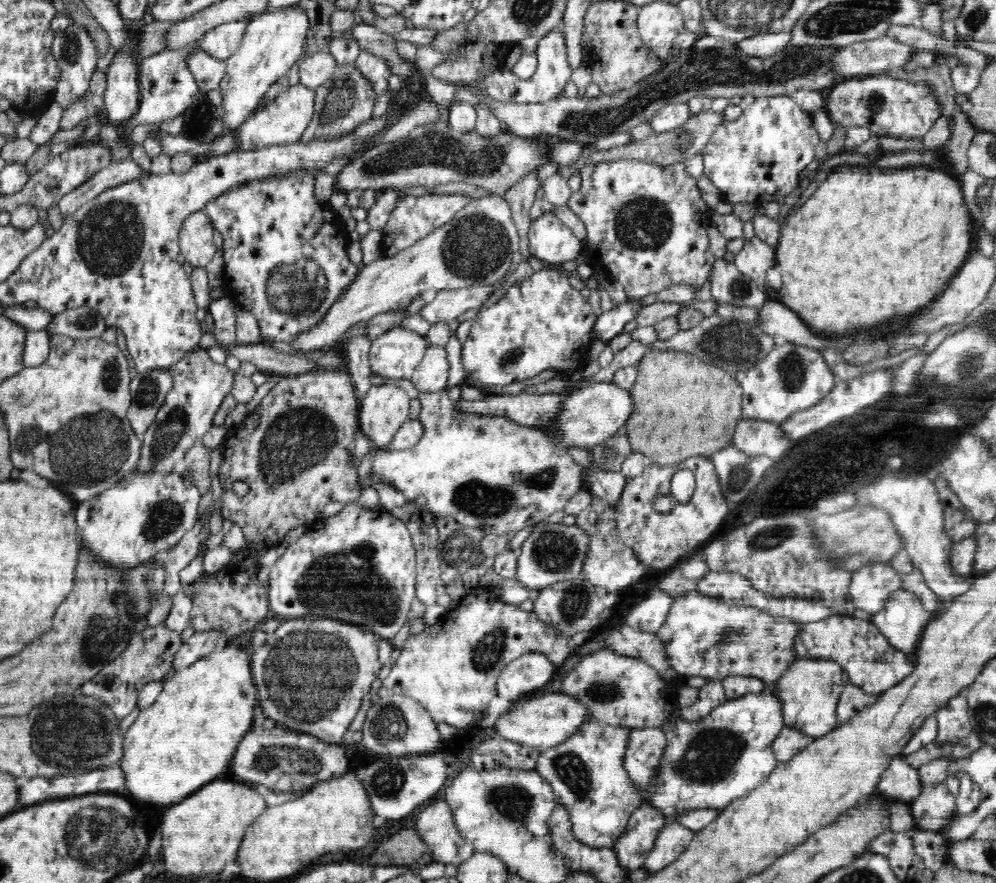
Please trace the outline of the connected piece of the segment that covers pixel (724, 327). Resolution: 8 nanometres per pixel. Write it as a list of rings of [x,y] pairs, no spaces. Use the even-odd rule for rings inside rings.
[[[734,305],[734,320],[711,315],[704,317],[696,326],[681,330],[668,340],[656,339],[647,350],[675,350],[696,354],[700,360],[726,370],[746,370],[748,366],[763,359],[773,347],[775,340],[757,326],[757,308]]]

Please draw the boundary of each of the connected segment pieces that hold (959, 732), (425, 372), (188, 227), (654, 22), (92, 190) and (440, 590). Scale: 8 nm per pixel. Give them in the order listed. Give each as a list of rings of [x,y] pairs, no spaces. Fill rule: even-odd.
[[[965,693],[953,696],[947,703],[934,715],[937,718],[938,732],[932,746],[936,748],[940,748],[940,744],[948,742],[950,738],[964,739],[970,732],[971,722]]]
[[[428,345],[422,360],[413,370],[410,382],[419,392],[444,389],[449,375],[449,362],[445,348]]]
[[[205,209],[190,213],[179,231],[179,253],[193,268],[205,268],[217,249],[212,241],[214,226]]]
[[[655,1],[639,8],[637,29],[652,55],[664,61],[669,58],[674,39],[686,28],[678,6]]]
[[[126,157],[119,161],[113,159],[106,168],[92,175],[82,186],[65,194],[57,202],[60,214],[64,217],[70,216],[83,204],[102,194],[104,190],[139,179],[142,171],[144,170],[141,166],[131,158]]]
[[[406,502],[404,506],[395,508],[390,511],[396,518],[399,518],[411,534],[411,539],[416,550],[416,570],[417,583],[415,584],[415,596],[423,602],[424,605],[430,606],[438,602],[438,596],[442,596],[446,590],[446,584],[441,577],[441,561],[438,555],[438,529],[435,525],[435,515],[426,507],[420,508],[414,502]]]

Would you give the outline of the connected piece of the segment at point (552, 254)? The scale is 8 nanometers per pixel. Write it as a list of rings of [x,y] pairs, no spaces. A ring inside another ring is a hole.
[[[553,211],[534,220],[528,231],[528,250],[531,256],[555,267],[576,260],[583,252],[581,240],[565,226]]]

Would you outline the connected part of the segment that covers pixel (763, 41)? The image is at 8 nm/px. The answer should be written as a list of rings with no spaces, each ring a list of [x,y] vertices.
[[[765,32],[758,36],[751,36],[735,44],[736,49],[740,49],[741,54],[746,56],[769,57],[778,51],[790,46],[792,32]]]

